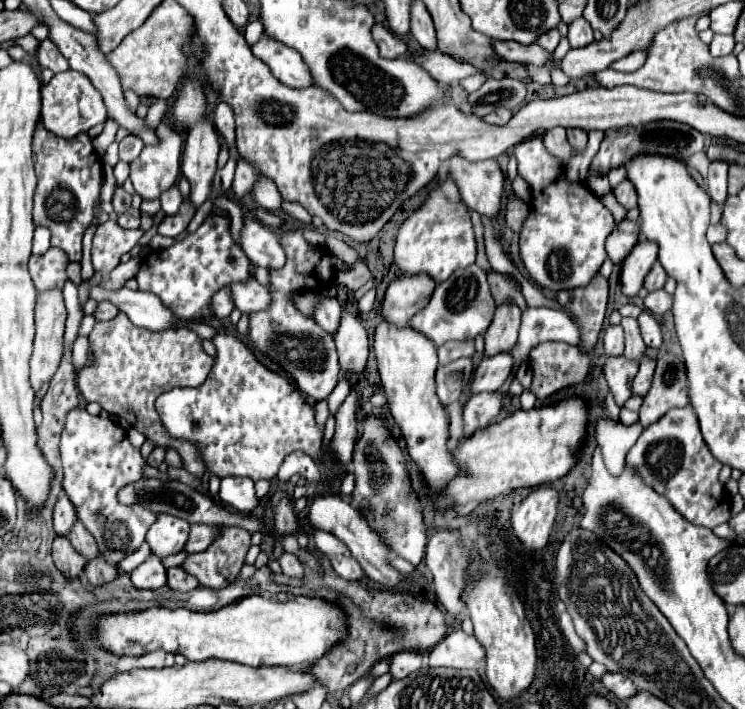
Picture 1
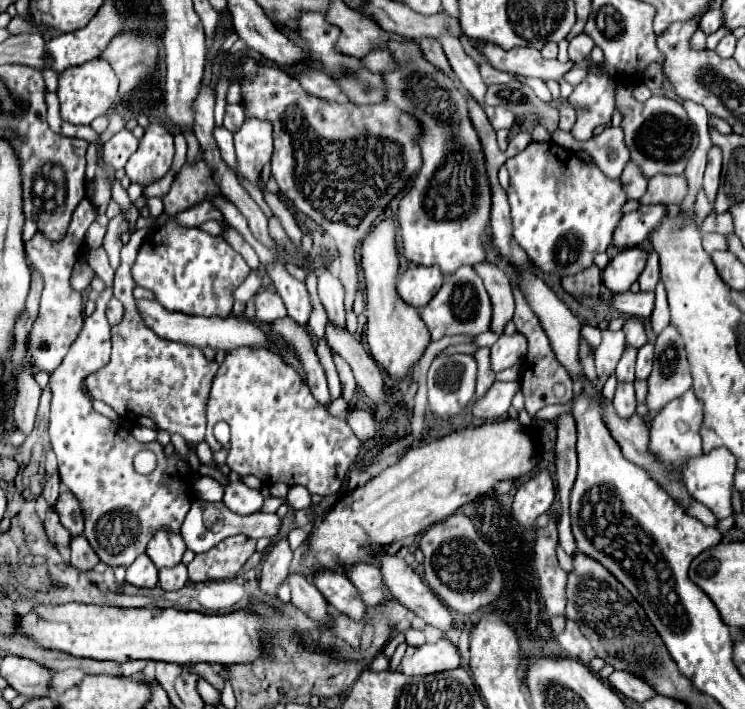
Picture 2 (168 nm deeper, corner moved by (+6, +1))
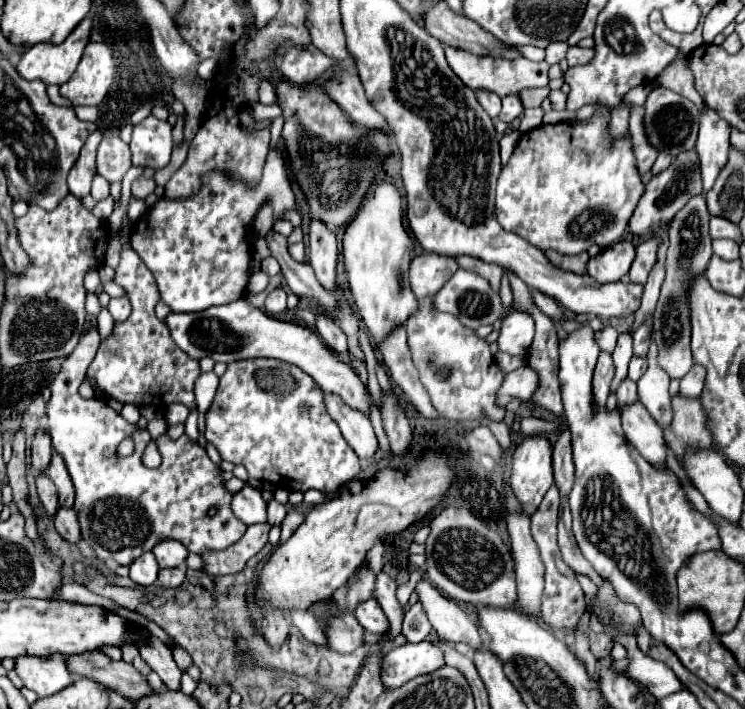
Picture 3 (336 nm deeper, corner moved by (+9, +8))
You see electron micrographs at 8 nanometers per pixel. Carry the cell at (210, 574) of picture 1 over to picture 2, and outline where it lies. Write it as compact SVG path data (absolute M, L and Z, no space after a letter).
M244 534L222 540L216 548L194 556L194 560L188 564L190 582L234 578L246 560L254 554L254 548L256 540Z

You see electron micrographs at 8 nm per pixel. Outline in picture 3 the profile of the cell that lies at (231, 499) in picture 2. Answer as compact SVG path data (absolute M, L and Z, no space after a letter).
M249 485L233 495L231 509L247 525L267 523L267 501L257 489L251 489Z

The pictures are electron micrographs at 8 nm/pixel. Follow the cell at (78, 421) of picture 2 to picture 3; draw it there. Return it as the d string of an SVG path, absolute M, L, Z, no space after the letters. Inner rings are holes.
M91 329L81 337L61 371L55 375L51 399L47 403L53 449L65 459L75 485L73 509L81 523L83 541L95 551L97 559L113 559L119 565L131 565L139 555L151 551L165 539L175 539L197 555L203 555L205 551L223 551L237 543L247 531L247 525L233 515L233 493L227 491L221 469L207 457L197 441L191 441L187 435L181 435L179 439L161 435L157 445L163 463L157 469L147 469L141 463L143 449L151 439L147 429L139 429L125 421L123 415L113 411L103 399L85 399L79 395L79 385L97 353L99 341L97 329ZM127 437L135 441L135 451L133 455L119 459L115 457L117 445ZM213 505L217 507L217 513L209 517L207 511Z

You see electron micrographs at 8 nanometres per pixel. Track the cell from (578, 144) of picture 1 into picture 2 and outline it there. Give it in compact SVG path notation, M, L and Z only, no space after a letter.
M558 100L558 110L560 110L560 130L570 132L574 122L576 122L576 112L566 100Z

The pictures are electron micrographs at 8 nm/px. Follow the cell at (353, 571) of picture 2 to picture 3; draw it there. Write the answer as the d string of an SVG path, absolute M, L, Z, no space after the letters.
M377 573L375 599L379 601L379 605L383 607L385 615L389 617L391 637L401 633L401 623L403 623L403 615L405 615L405 609L403 609L403 605L399 605L397 597L395 597L395 591L397 591L395 581L389 575L385 575L385 573Z

